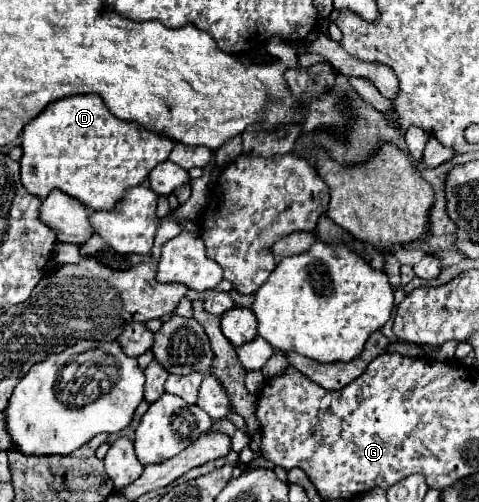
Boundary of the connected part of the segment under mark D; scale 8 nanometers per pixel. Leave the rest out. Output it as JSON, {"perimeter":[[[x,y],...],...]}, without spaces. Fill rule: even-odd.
{"perimeter":[[[68,96],[52,102],[40,116],[36,116],[22,132],[22,184],[24,188],[38,196],[46,198],[52,190],[62,190],[64,194],[80,200],[90,210],[114,210],[116,204],[124,198],[126,188],[140,186],[150,170],[160,162],[168,160],[174,142],[170,138],[148,132],[138,124],[128,124],[116,118],[100,96]]]}

